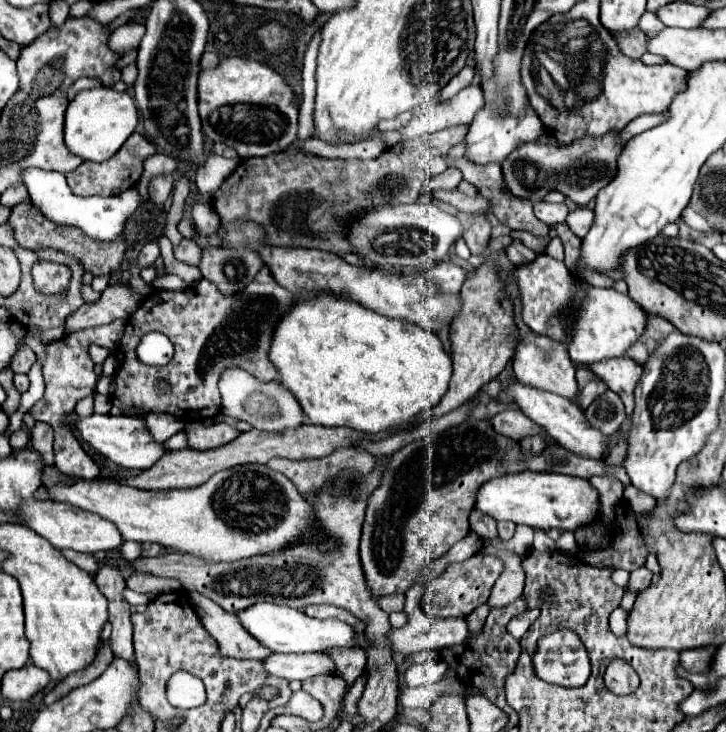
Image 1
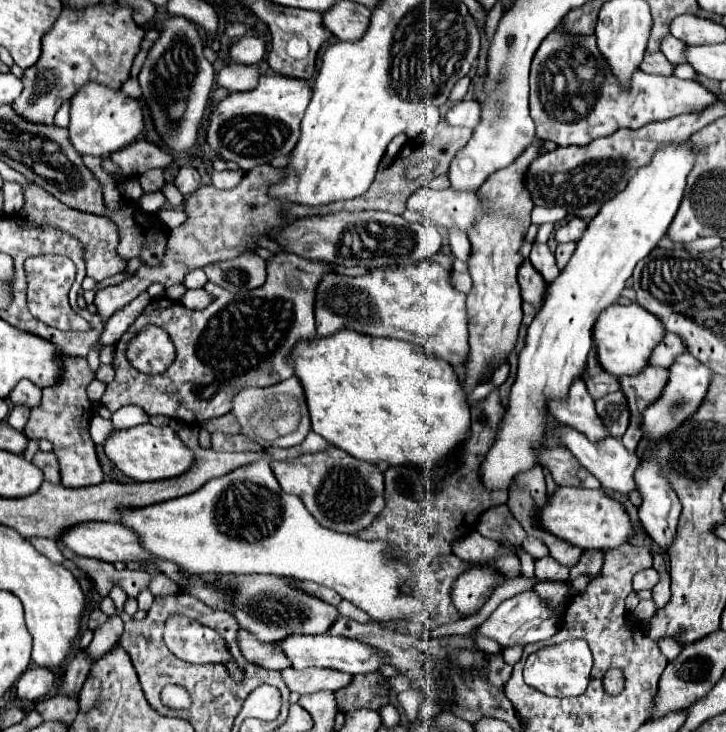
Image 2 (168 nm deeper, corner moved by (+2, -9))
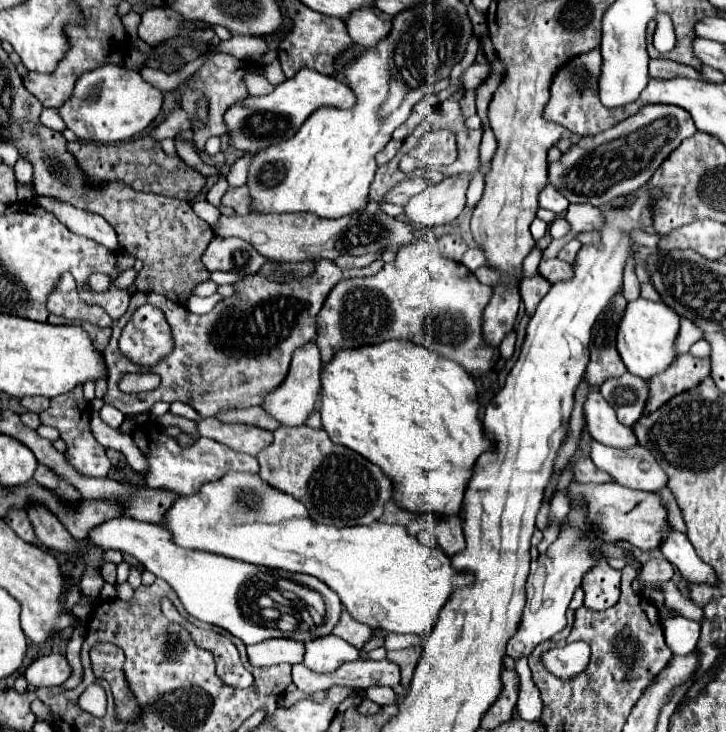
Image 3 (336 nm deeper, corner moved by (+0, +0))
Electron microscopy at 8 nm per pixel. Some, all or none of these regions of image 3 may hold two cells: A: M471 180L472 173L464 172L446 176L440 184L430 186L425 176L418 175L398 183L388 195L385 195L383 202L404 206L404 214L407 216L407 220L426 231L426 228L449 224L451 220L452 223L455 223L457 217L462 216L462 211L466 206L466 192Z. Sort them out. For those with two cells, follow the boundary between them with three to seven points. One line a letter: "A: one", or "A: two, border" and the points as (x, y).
A: two, border (429, 186), (415, 194), (403, 205)

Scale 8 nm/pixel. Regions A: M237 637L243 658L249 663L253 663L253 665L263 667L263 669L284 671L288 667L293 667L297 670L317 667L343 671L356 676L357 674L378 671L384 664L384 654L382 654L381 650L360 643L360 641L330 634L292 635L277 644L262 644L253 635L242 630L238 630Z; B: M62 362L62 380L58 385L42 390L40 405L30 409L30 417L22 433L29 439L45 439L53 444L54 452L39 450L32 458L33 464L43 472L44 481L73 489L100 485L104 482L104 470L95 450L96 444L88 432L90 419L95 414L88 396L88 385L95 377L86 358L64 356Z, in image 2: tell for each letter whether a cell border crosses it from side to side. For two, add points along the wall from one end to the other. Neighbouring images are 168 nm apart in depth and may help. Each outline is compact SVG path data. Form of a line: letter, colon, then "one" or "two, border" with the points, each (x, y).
A: two, border (276, 644), (284, 655), (292, 666)
B: two, border (54, 452), (53, 454), (59, 466), (60, 483)

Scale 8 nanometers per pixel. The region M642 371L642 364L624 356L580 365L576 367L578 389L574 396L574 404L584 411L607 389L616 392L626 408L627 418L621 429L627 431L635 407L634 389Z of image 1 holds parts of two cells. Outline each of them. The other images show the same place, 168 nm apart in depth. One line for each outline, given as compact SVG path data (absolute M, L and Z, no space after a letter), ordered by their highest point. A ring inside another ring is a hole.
M621 356L589 365L580 365L580 368L593 371L593 374L603 381L608 390L616 392L621 397L627 414L621 429L627 431L630 428L629 421L635 407L634 389L643 371L642 364Z
M576 367L577 393L574 396L574 404L578 406L581 411L587 409L593 403L593 400L607 391L607 386L593 371L584 368Z

